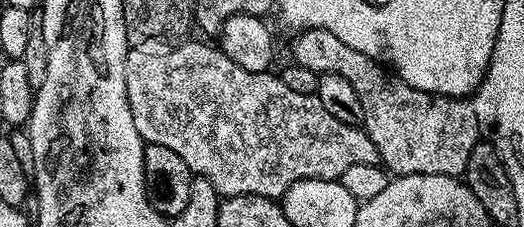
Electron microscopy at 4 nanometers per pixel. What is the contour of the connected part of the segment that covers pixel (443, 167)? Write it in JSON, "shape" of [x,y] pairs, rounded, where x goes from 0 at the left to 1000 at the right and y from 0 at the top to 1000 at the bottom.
{"shape":[[[615,123],[597,132],[574,128],[573,150],[557,185],[555,269],[576,300],[592,300],[601,326],[643,326],[655,335],[676,405],[683,405],[683,441],[691,441],[695,551],[691,568],[714,617],[714,652],[725,674],[725,714],[750,771],[765,767],[834,767],[861,784],[884,771],[889,722],[897,705],[897,670],[918,621],[920,577],[912,546],[912,511],[905,511],[905,476],[891,427],[861,432],[849,414],[823,414],[811,396],[790,388],[758,344],[746,304],[735,300],[706,247],[668,211],[668,194],[653,194],[637,141],[622,141]]]}

